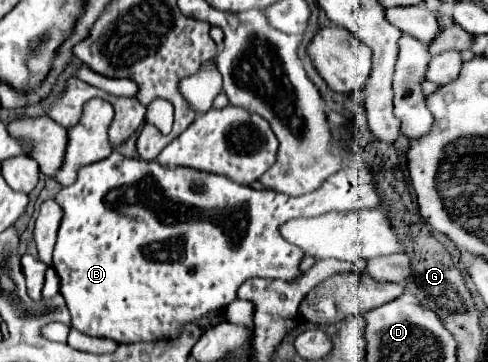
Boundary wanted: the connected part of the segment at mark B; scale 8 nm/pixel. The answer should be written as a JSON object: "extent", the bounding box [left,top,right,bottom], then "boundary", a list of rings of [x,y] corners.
{"extent":[52,151,382,343],"boundary":[[[112,151],[110,157],[106,157],[104,161],[92,163],[88,167],[80,169],[80,175],[76,179],[74,185],[64,187],[56,201],[60,203],[60,207],[64,209],[64,219],[60,224],[57,241],[52,256],[52,266],[60,277],[60,295],[64,297],[70,317],[72,317],[72,327],[82,331],[84,335],[90,337],[108,337],[114,339],[116,343],[136,343],[136,341],[160,341],[160,339],[176,339],[176,335],[182,333],[182,329],[192,323],[192,321],[200,321],[206,319],[210,313],[214,311],[222,311],[226,309],[234,299],[236,299],[236,291],[238,287],[250,279],[250,277],[264,277],[264,279],[282,279],[282,281],[294,281],[296,277],[302,275],[300,271],[300,261],[304,257],[302,249],[288,243],[286,239],[282,239],[280,235],[280,225],[296,219],[296,217],[316,217],[316,215],[324,215],[328,211],[360,211],[360,209],[374,209],[382,205],[382,197],[376,189],[376,181],[372,175],[372,169],[368,165],[360,167],[360,169],[348,169],[348,171],[338,171],[336,175],[330,175],[320,189],[302,195],[302,197],[288,197],[284,193],[278,191],[256,191],[248,185],[240,185],[234,183],[230,177],[224,175],[216,175],[216,173],[206,173],[206,171],[196,171],[192,167],[164,167],[158,161],[144,161],[144,159],[136,159],[136,157],[126,157],[120,155],[118,151]]]}

